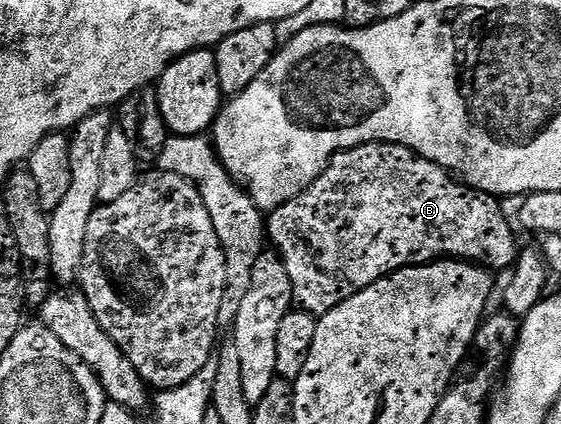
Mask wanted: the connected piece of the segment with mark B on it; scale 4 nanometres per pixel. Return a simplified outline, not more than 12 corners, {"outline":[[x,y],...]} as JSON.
{"outline":[[336,154],[266,234],[319,316],[405,266],[513,265],[491,194]]}

